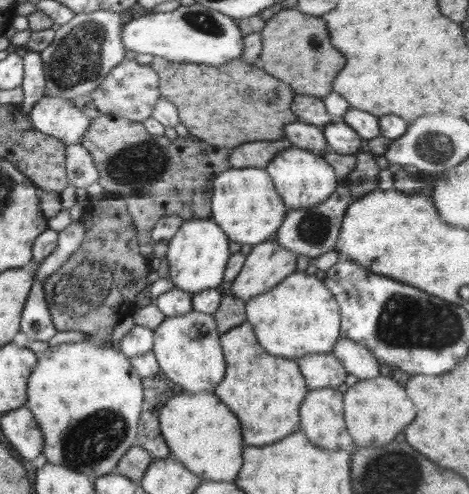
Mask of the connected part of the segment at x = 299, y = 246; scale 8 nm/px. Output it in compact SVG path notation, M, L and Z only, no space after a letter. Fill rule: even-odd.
M337 186L336 190L325 200L310 208L301 208L286 212L286 216L277 232L277 244L293 252L309 258L319 257L323 253L333 251L339 239L341 222L347 207L354 199L347 186Z

